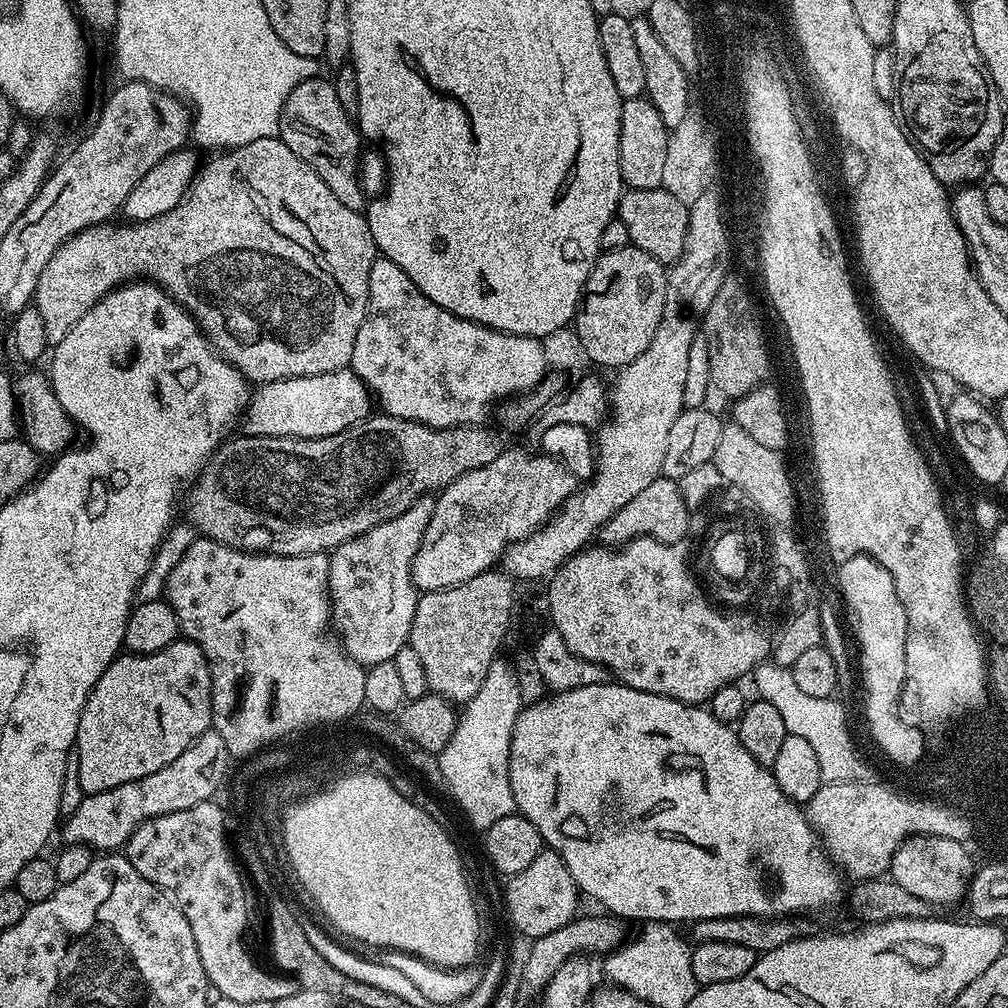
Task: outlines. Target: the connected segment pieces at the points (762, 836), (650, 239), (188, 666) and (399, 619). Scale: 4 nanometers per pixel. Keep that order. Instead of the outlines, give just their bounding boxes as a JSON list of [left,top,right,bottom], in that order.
[[510,682,844,922],[617,187,690,264],[74,638,212,794],[328,495,436,666]]

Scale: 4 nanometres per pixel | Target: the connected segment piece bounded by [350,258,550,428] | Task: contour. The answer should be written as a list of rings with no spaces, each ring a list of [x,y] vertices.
[[[377,258],[374,266],[370,266],[368,309],[366,318],[362,318],[362,326],[358,326],[358,338],[354,338],[354,354],[350,367],[353,372],[358,374],[358,378],[362,378],[362,382],[368,387],[369,393],[374,397],[375,403],[383,415],[413,420],[431,428],[461,428],[467,424],[483,425],[487,421],[484,419],[493,415],[497,405],[509,398],[531,392],[550,372],[543,349],[543,339],[535,336],[506,334],[493,328],[483,328],[482,325],[470,322],[466,318],[458,318],[454,314],[450,314],[450,310],[442,310],[442,306],[438,306],[438,302],[430,302],[430,298],[426,298],[426,294],[422,294],[422,290],[418,290],[418,286],[414,286],[414,282],[410,282],[410,278],[406,274],[406,270],[402,270],[402,266],[394,266],[394,262],[383,258]]]

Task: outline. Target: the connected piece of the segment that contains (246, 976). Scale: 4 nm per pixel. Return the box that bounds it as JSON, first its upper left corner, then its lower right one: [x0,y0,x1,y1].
[128,799,298,1002]

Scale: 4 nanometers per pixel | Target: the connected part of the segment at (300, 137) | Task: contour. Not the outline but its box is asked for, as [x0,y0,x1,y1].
[279,78,366,213]

